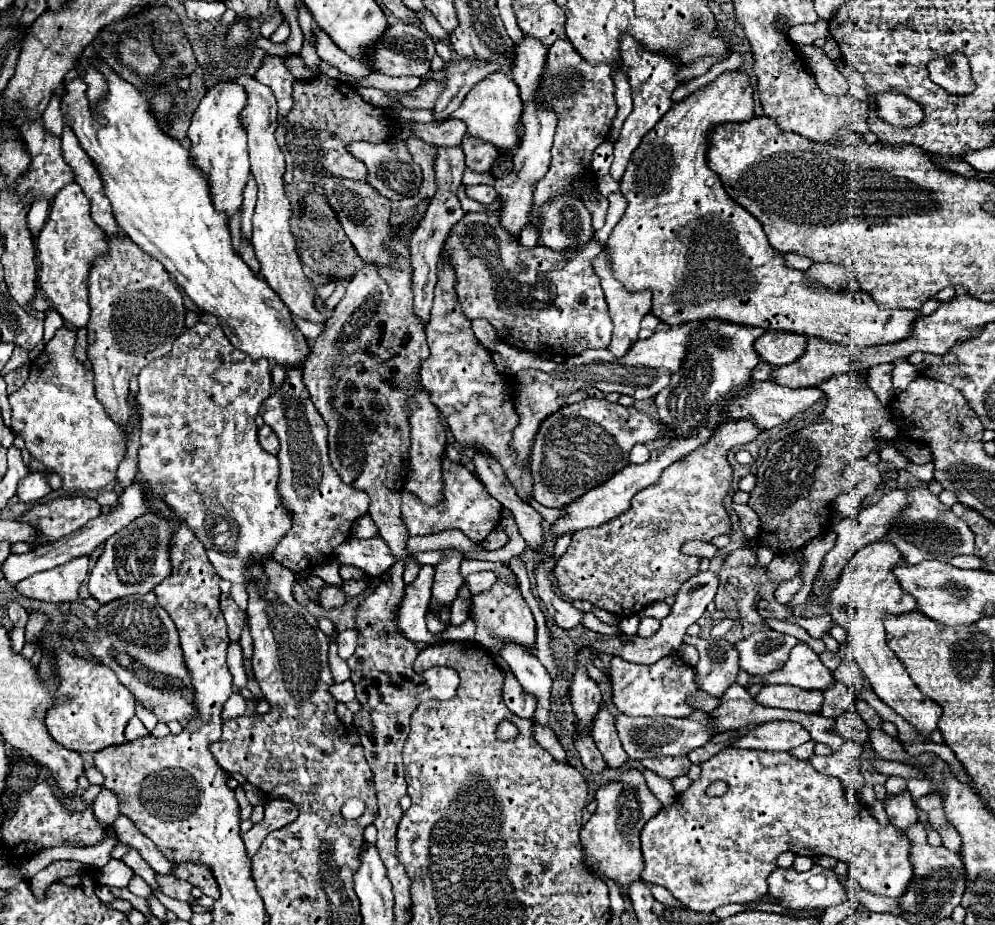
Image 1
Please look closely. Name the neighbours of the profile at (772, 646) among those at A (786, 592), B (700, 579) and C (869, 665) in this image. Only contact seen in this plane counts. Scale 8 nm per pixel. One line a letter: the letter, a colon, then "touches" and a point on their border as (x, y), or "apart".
A: apart
B: apart
C: apart

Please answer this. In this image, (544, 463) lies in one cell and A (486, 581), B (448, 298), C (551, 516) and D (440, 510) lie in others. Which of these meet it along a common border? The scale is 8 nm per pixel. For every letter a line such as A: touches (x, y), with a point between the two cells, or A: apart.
A: apart
B: touches (532, 480)
C: touches (546, 506)
D: apart

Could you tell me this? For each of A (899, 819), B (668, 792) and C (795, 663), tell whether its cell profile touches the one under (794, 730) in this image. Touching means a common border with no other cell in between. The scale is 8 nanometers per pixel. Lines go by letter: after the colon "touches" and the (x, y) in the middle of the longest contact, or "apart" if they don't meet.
A: apart
B: apart
C: apart

